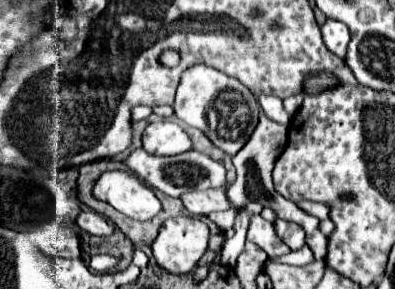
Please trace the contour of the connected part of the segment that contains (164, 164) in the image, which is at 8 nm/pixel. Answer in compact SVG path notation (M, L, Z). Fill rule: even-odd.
M138 148L124 160L124 164L140 180L144 180L150 188L156 188L156 190L160 190L160 192L164 192L166 196L172 196L172 198L180 198L182 194L186 194L190 190L222 188L222 186L228 184L224 166L220 162L212 160L208 154L202 154L198 150L190 150L190 152L178 154L178 156L150 156L142 148Z

